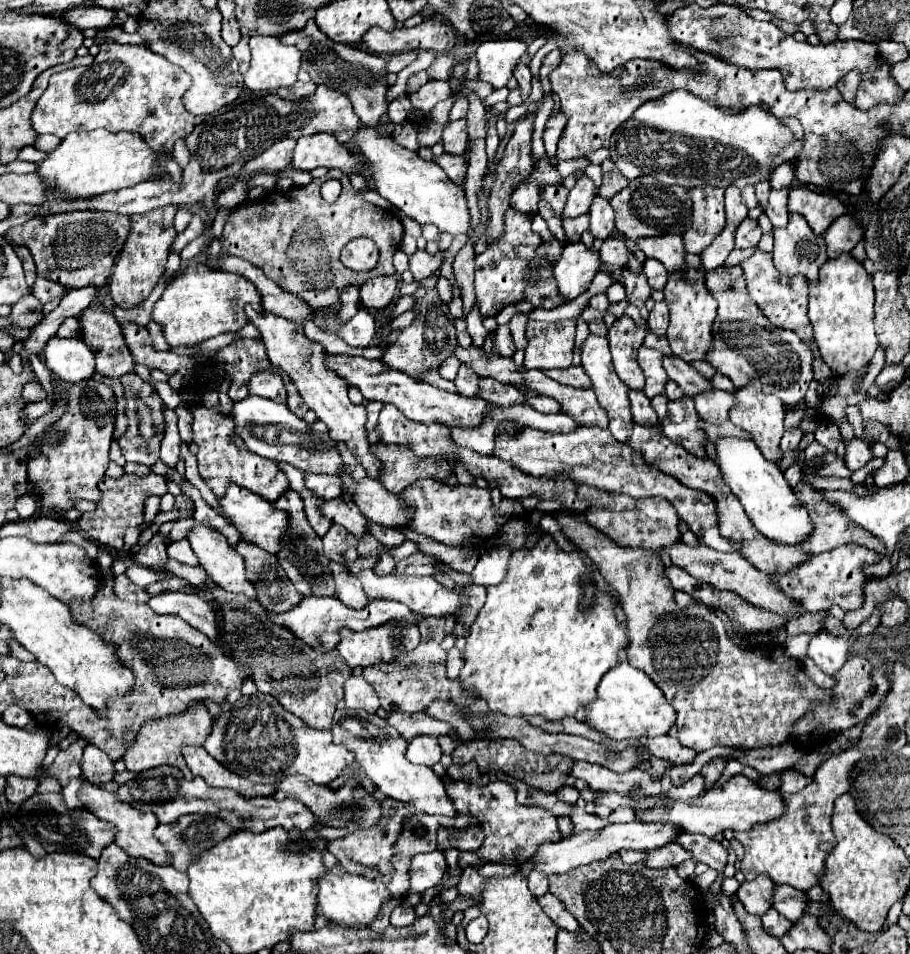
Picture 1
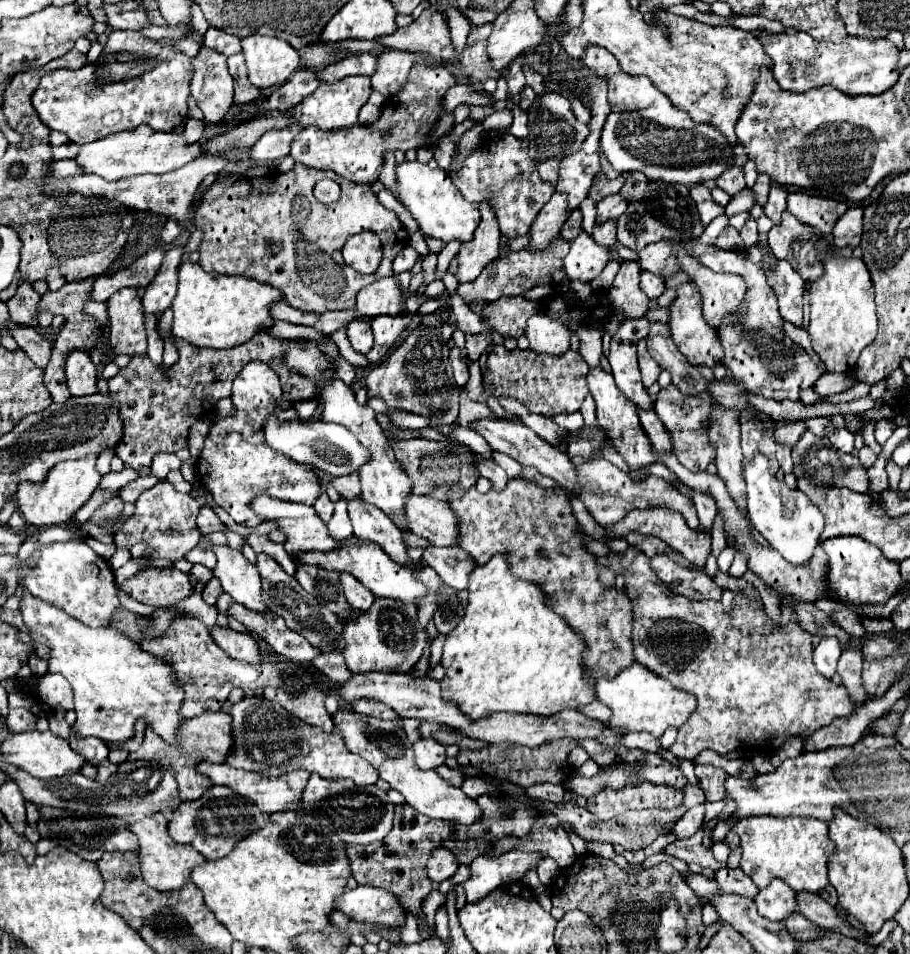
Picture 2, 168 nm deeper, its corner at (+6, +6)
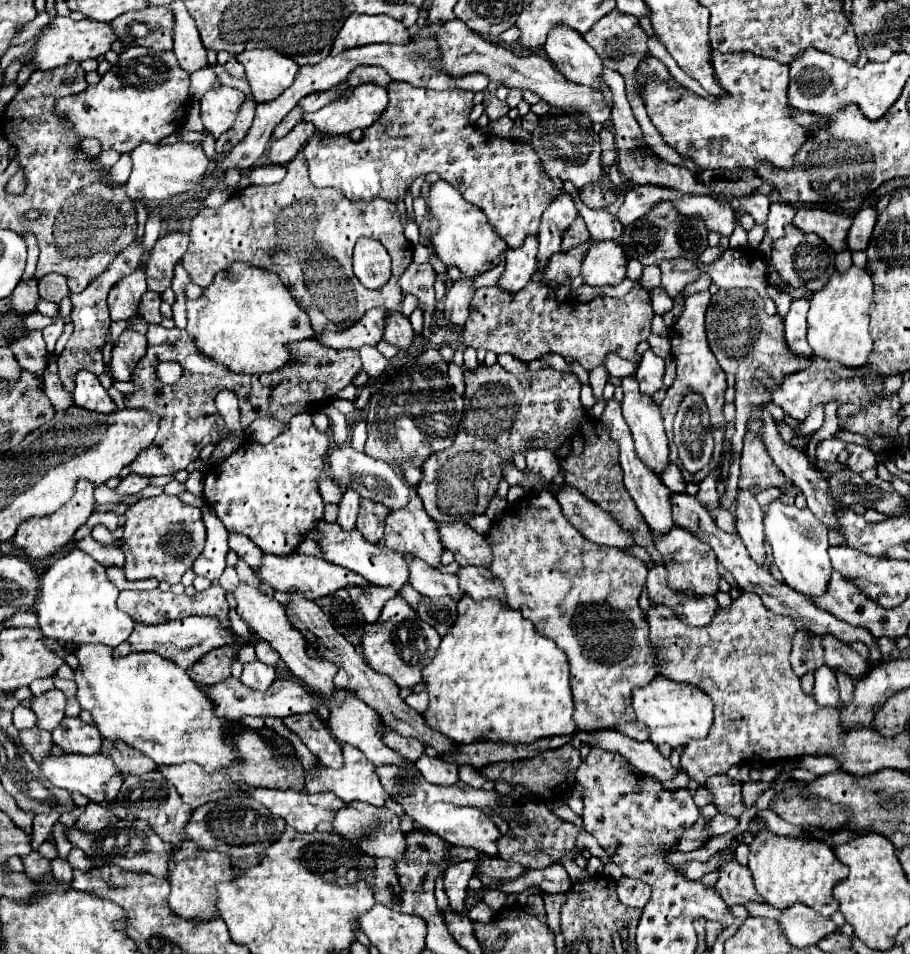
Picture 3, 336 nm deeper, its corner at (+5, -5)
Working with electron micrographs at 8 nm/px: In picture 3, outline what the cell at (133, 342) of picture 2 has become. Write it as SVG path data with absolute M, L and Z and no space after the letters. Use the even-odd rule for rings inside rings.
M126 327L112 349L110 371L116 381L130 381L136 363L146 355L146 335Z

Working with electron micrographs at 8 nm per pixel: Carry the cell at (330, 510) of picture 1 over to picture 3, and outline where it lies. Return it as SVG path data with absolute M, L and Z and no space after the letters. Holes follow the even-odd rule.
M402 555L406 559L406 565L410 567L410 579L408 583L426 597L442 597L450 595L456 601L462 597L462 591L458 587L456 575L444 575L438 569L430 567L428 563L422 563L422 559L414 559L410 555Z

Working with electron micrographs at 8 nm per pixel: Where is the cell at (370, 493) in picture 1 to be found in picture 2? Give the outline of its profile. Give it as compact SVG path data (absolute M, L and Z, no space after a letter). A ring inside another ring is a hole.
M409 496L407 508L409 530L427 538L433 546L459 544L459 520L451 506L429 496Z

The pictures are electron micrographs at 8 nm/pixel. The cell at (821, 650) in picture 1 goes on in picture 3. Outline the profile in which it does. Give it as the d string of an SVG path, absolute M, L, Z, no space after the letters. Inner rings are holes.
M822 665L814 673L814 677L816 677L816 685L814 685L812 695L818 701L818 705L820 703L822 703L822 707L826 707L826 705L830 705L830 707L838 705L840 701L838 701L838 685L836 685L834 671L828 665Z

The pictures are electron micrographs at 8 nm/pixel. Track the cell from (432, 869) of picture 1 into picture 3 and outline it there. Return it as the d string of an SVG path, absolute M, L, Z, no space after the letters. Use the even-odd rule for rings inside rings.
M462 861L456 865L450 865L444 871L444 891L450 899L450 905L456 913L464 911L464 899L466 899L466 891L468 891L468 881L474 873L476 863L474 861Z

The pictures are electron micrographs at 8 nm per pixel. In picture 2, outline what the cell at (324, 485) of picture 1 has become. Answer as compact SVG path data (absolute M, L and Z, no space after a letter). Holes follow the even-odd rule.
M349 474L349 476L339 476L333 478L333 486L337 488L337 492L345 498L345 500L355 500L361 496L361 482L357 474Z

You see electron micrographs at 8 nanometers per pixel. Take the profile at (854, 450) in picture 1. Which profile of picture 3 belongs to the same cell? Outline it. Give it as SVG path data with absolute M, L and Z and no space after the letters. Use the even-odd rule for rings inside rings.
M832 437L832 439L824 439L818 443L816 455L820 461L836 461L844 449L846 449L846 443L838 437Z

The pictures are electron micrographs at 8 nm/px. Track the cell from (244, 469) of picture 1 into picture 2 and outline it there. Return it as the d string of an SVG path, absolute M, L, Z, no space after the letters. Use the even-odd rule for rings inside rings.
M257 362L247 364L233 382L233 416L213 422L211 432L205 440L205 448L197 462L199 482L213 494L215 502L237 524L249 528L255 528L263 522L263 518L257 518L257 514L251 510L251 502L261 494L285 498L289 502L303 502L309 506L315 504L315 500L321 496L321 482L315 470L305 464L295 464L291 458L275 452L263 438L263 424L269 416L275 416L283 422L299 420L295 408L289 408L285 412L275 410L275 400L279 400L279 396L279 378L273 368Z

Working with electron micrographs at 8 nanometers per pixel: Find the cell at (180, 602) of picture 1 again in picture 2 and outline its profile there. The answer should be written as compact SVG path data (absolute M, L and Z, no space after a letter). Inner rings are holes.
M219 626L211 628L211 636L215 644L221 646L233 660L251 662L251 664L259 664L263 660L259 644L253 636L239 634L239 632L233 632L231 628L219 628Z

